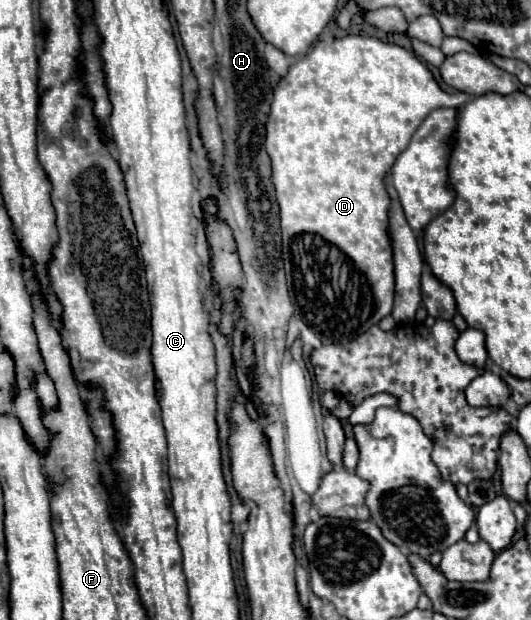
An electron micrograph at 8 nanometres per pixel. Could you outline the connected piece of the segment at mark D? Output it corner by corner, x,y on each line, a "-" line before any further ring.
343,36
335,38
331,42
319,40
303,58
299,58
295,64
289,66
287,76
283,76
273,92
273,102
271,110
267,116
265,124
265,150
271,158
271,168
273,168
273,186
275,186
275,196
279,202
279,216
281,216
281,234
283,234
283,262
285,262
285,274
287,274
287,286
291,294
291,302
297,310
297,314
303,318
303,322
317,334
317,338
323,344
345,344
347,340
357,338
363,334
367,328
377,324
381,318
391,314
393,308
393,252
391,252
391,240
387,236
387,210
389,210
389,196
385,190
383,176
391,170
395,158
399,152
403,152
413,136
413,132
419,128
419,124
425,120
425,116
441,106
457,108
465,104
471,98
467,92
459,94
447,94
443,92
433,74
427,70
427,66
415,58
413,52
381,42
379,38
373,36

